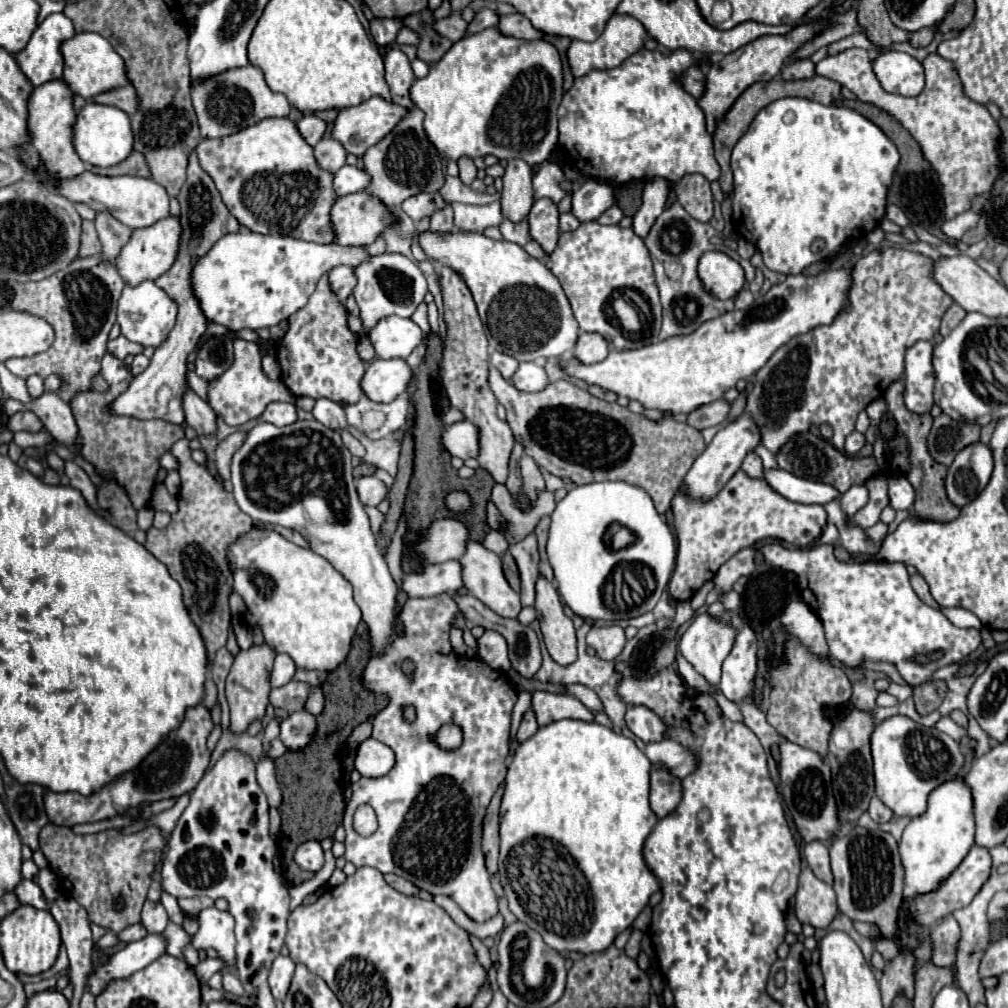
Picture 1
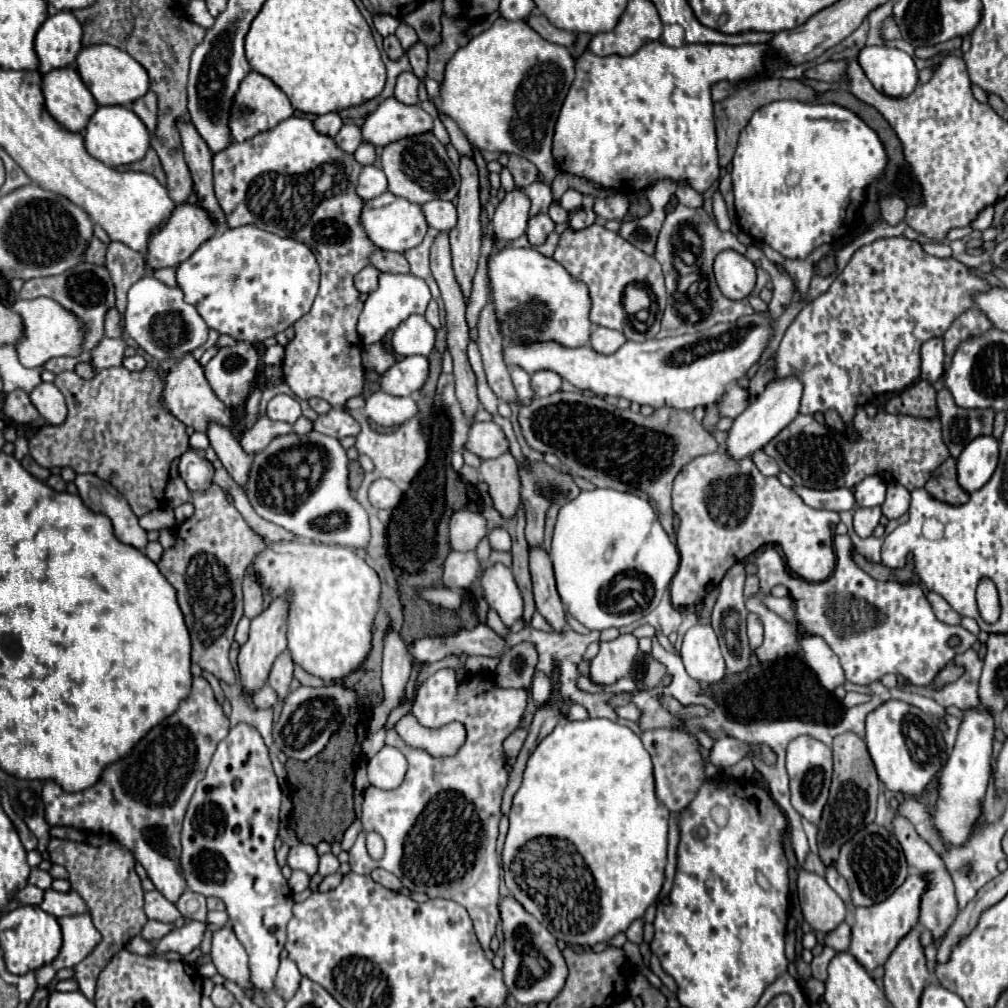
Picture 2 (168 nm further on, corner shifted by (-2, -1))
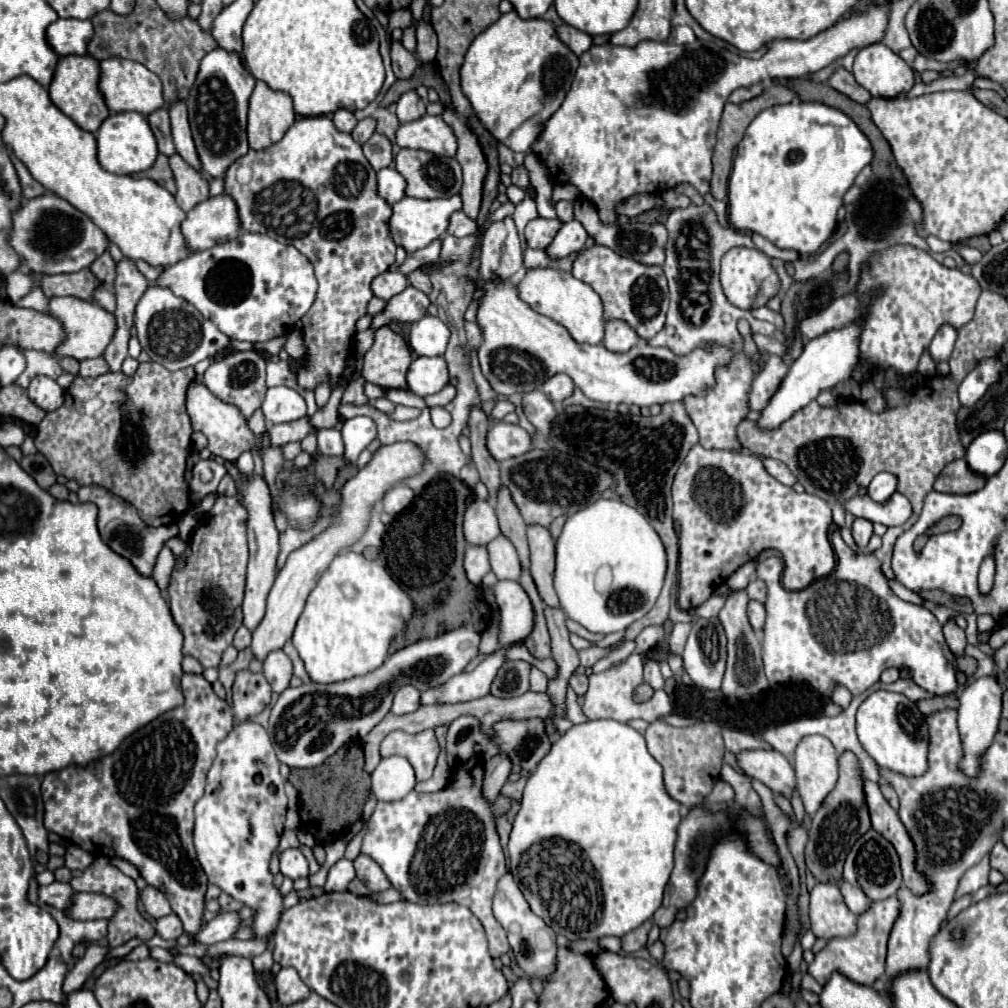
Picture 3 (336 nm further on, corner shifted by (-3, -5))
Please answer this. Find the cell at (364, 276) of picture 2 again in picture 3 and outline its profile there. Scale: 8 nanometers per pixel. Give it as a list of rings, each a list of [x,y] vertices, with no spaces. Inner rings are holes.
[[[386,271],[380,273],[374,281],[372,281],[372,293],[380,299],[390,299],[394,295],[398,295],[400,291],[404,291],[408,285],[408,279],[400,273],[400,271]]]

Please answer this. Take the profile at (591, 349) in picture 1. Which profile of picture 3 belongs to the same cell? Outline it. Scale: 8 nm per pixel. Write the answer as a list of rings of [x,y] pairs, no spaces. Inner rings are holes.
[[[608,321],[602,343],[604,343],[604,347],[608,347],[608,351],[624,353],[630,347],[634,347],[638,343],[638,339],[640,337],[624,321]]]

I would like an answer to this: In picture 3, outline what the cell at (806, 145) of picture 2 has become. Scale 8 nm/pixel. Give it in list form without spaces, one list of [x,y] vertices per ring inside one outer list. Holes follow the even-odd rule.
[[[792,101],[764,109],[748,125],[736,149],[736,159],[728,185],[728,219],[740,231],[766,237],[780,249],[794,249],[800,255],[816,253],[838,225],[838,209],[844,193],[854,185],[856,175],[870,165],[874,149],[856,123],[824,103]]]

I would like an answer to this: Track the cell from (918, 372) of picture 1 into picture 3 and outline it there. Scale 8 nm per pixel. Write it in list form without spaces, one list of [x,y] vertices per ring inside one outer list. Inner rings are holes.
[[[950,325],[940,327],[940,331],[934,335],[934,339],[928,347],[928,353],[934,359],[934,363],[950,359],[950,353],[954,349],[954,341],[956,341],[956,329]]]

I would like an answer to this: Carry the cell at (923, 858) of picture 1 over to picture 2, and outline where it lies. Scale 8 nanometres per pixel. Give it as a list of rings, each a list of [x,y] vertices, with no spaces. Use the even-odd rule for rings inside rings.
[[[967,709],[963,713],[957,743],[953,753],[949,755],[947,765],[941,771],[939,783],[939,799],[933,811],[935,829],[945,843],[963,845],[971,833],[973,825],[981,813],[981,803],[987,791],[987,783],[991,777],[991,751],[993,751],[993,731],[995,731],[995,717],[987,709]]]

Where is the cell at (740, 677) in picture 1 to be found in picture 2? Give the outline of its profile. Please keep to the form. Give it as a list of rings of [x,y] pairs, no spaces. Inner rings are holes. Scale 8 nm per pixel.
[[[749,613],[749,617],[747,617],[747,633],[749,633],[751,649],[759,647],[759,643],[763,641],[763,623],[755,613]]]

